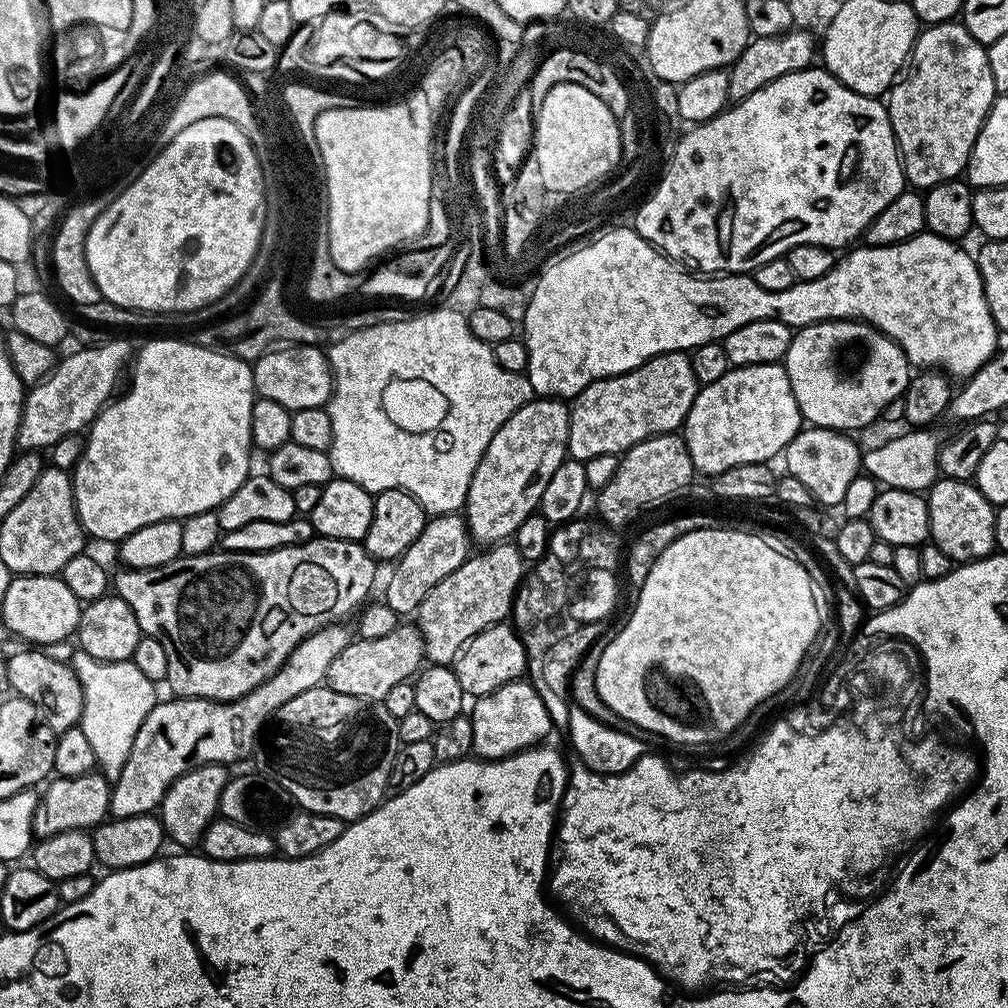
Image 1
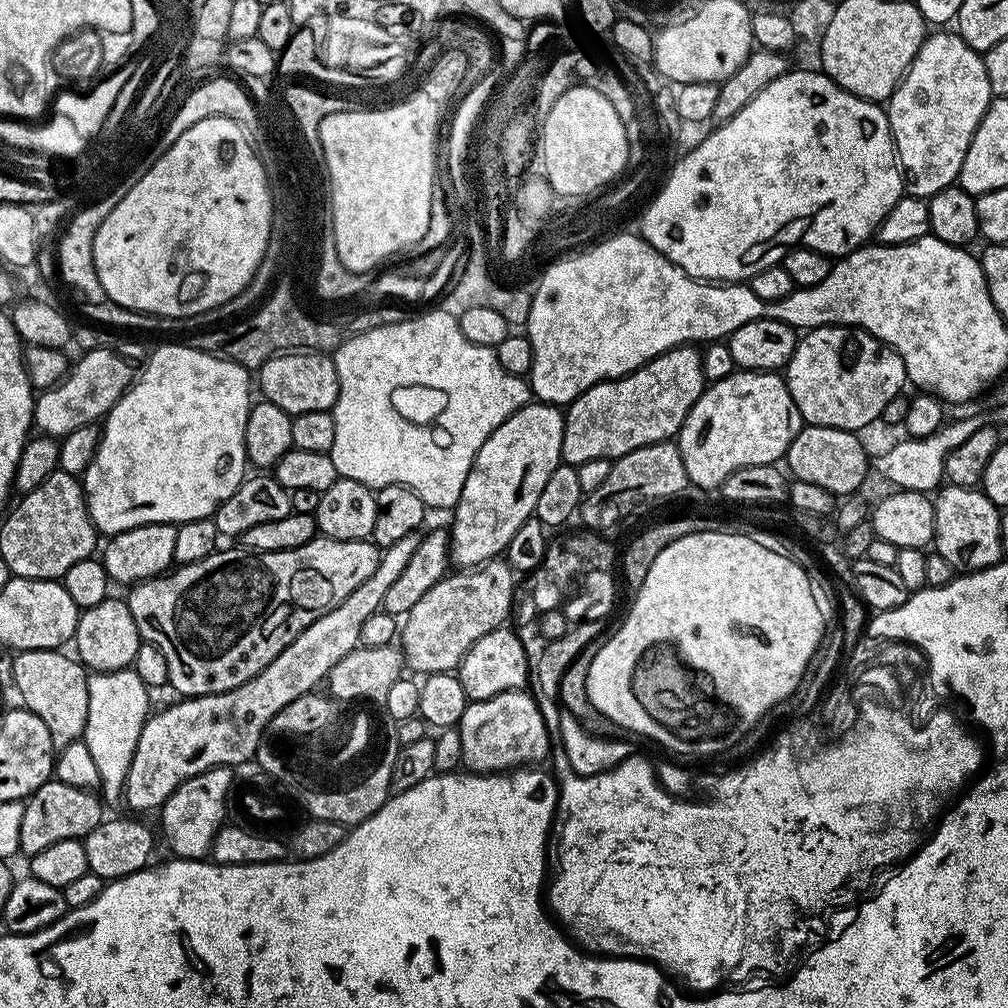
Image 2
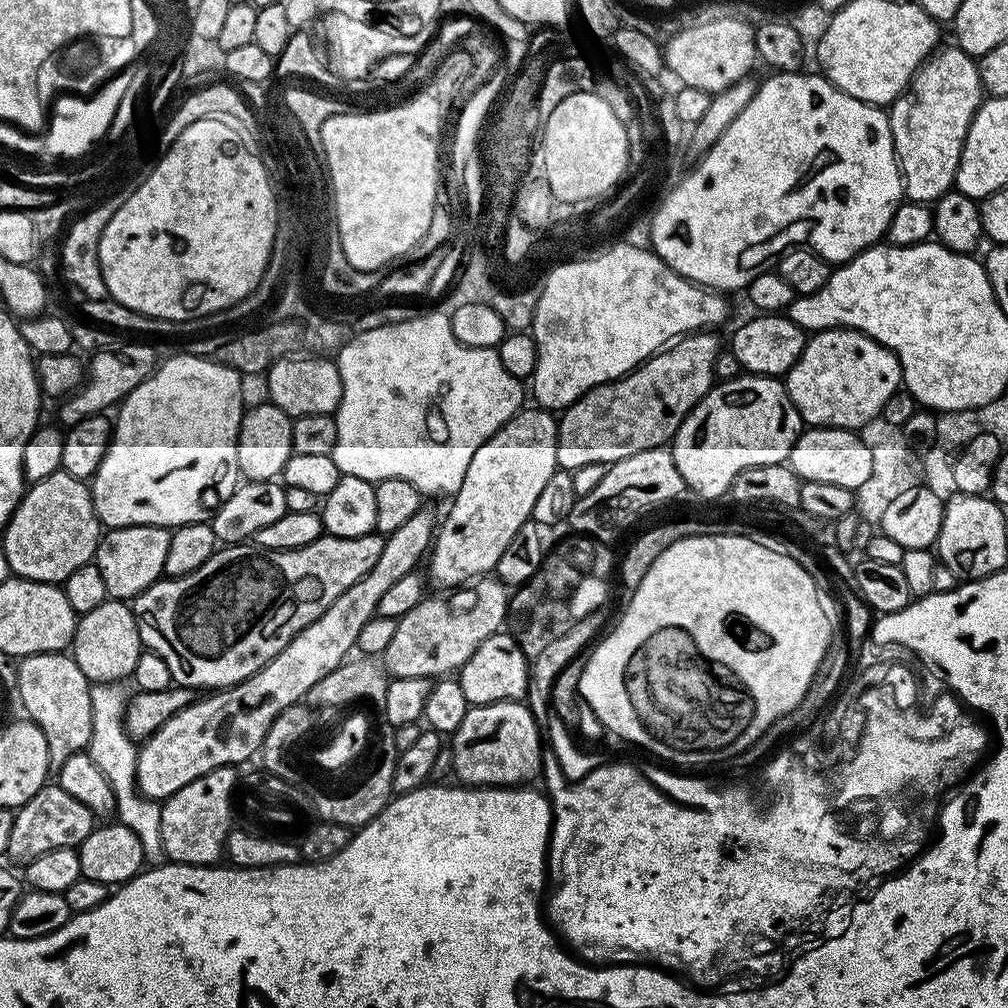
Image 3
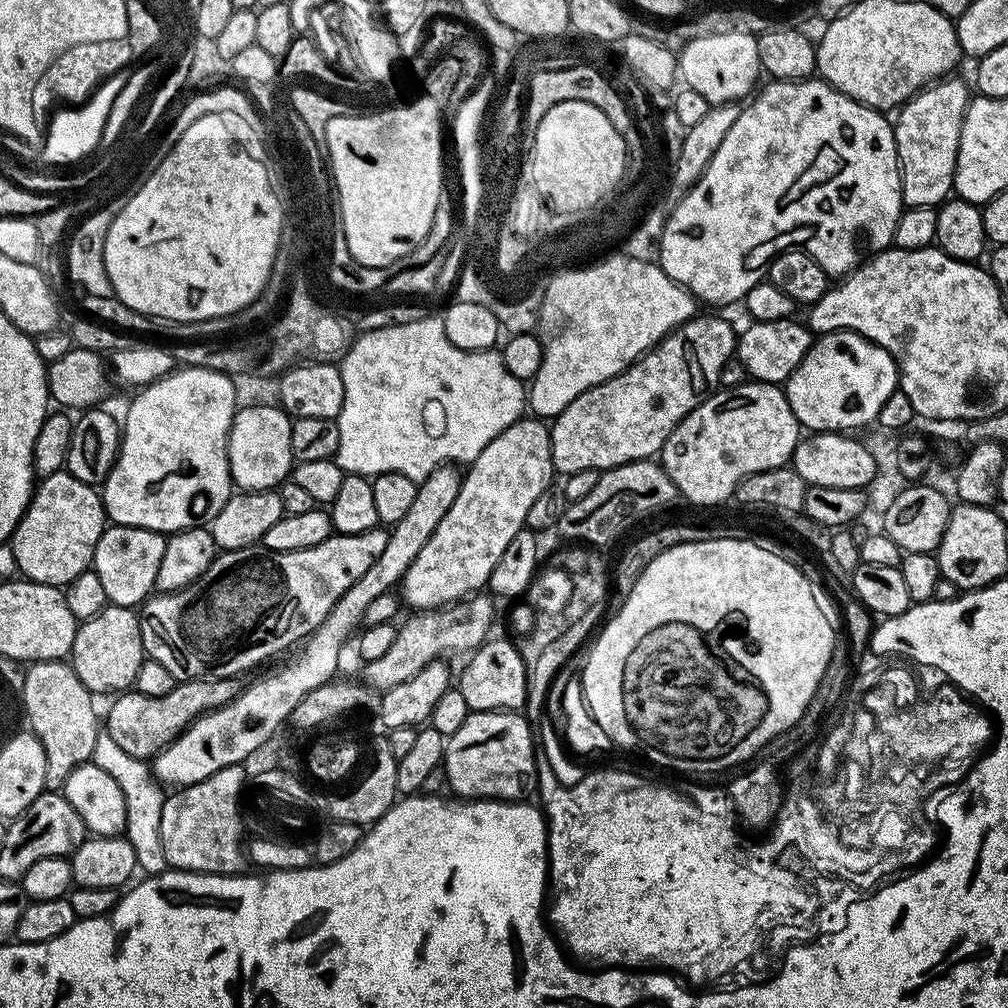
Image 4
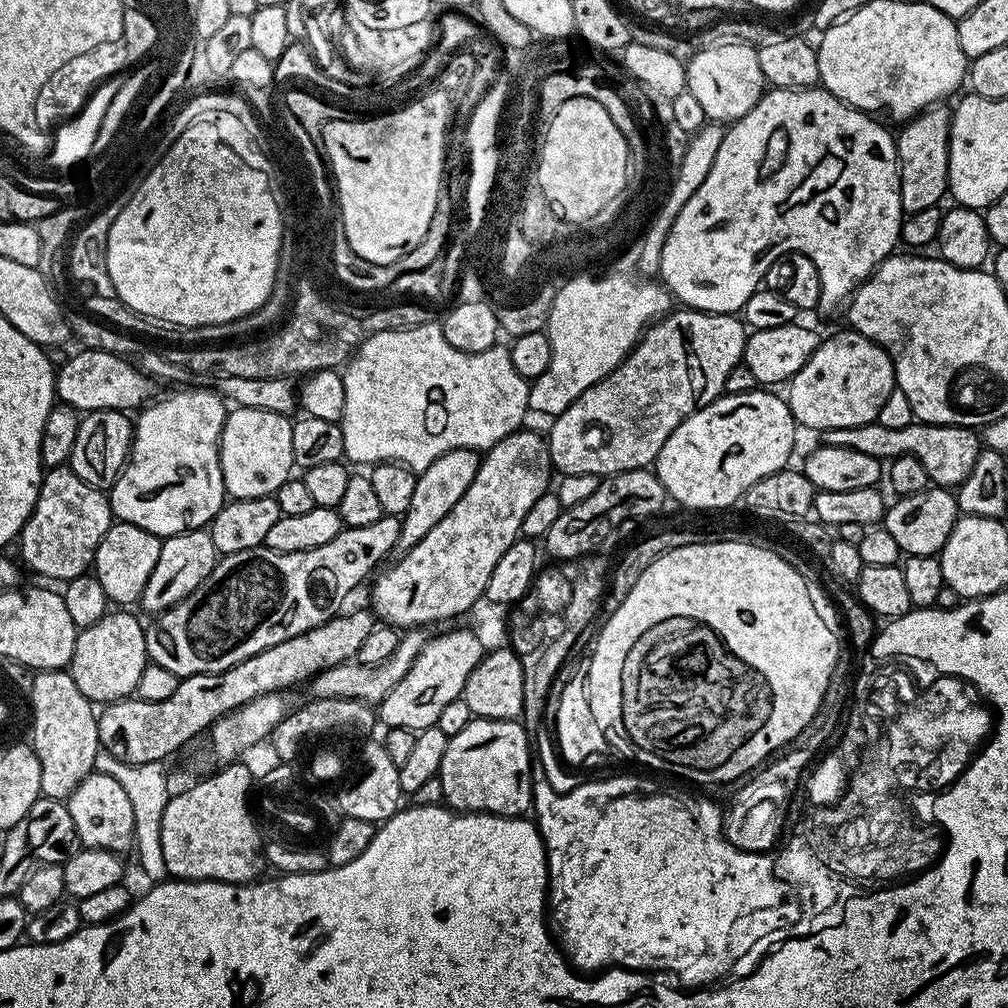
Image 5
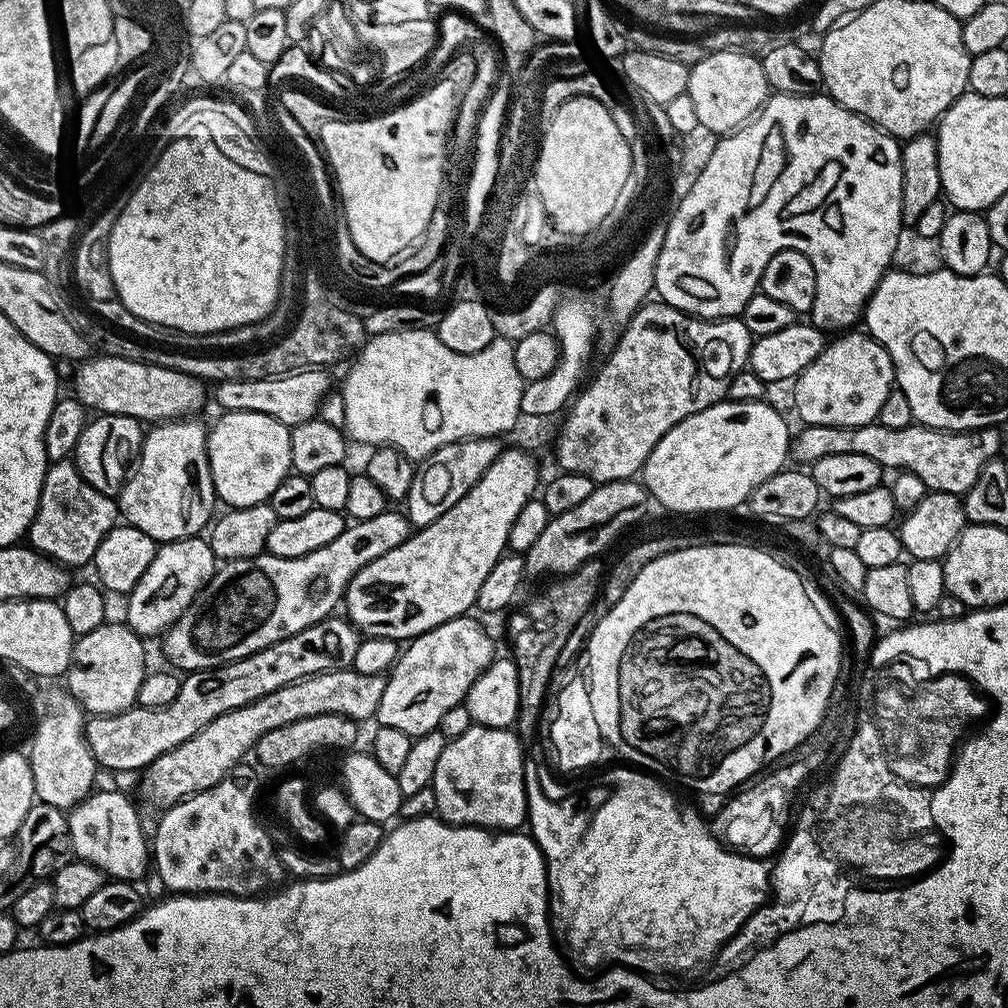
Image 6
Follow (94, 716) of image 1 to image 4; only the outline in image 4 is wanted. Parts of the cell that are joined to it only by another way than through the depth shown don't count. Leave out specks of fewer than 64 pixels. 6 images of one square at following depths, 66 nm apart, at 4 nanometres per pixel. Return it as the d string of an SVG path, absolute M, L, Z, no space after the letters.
M106 732L98 736L91 761L106 770L118 782L118 786L122 787L127 812L124 836L134 847L137 867L148 876L167 871L168 863L161 842L162 806L167 800L167 795L163 785L152 775L149 763L126 754Z

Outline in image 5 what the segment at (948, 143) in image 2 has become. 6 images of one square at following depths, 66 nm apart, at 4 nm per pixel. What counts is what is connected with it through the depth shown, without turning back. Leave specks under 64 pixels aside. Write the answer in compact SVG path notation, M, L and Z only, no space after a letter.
M944 106L919 112L903 125L895 137L896 158L900 166L900 207L905 213L935 208L948 192L948 139L952 113Z

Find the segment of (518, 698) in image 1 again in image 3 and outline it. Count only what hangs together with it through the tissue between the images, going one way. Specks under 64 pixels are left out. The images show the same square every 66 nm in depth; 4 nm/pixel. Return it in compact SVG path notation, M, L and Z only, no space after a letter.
M503 700L493 704L469 707L462 726L451 733L450 747L454 754L452 767L461 785L474 788L514 788L528 786L542 772L540 756L541 725L536 723L527 703Z

